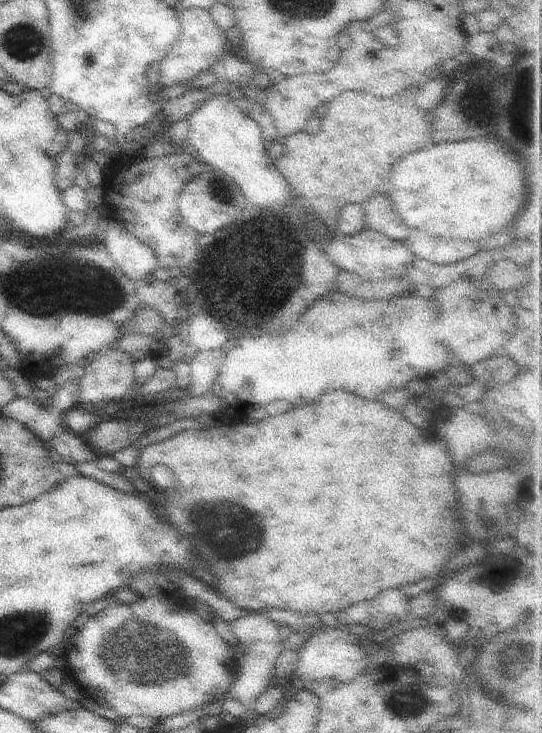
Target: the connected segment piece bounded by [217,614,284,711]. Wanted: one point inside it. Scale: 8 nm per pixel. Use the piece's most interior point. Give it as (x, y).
(258, 634)

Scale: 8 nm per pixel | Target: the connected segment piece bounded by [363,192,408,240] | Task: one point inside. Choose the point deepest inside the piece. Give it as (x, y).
(381, 214)

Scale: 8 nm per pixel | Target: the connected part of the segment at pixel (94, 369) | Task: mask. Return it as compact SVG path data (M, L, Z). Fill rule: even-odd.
M108 347L100 351L80 378L81 406L98 402L121 401L136 385L135 364L129 352Z

